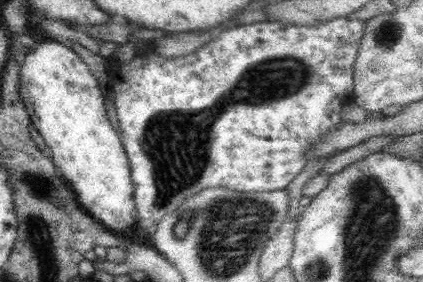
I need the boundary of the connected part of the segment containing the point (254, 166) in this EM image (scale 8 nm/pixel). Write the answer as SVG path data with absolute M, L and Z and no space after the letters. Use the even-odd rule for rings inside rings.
M343 16L343 17L339 17L339 18L335 18L335 19L329 19L329 21L323 21L323 22L319 22L319 23L315 23L315 25L291 25L291 24L290 24L290 23L287 23L287 22L285 22L285 21L276 21L276 20L274 20L274 21L269 21L269 22L261 22L261 23L254 23L254 24L247 24L247 25L242 25L242 26L239 26L239 29L231 29L231 28L230 28L230 27L229 27L229 28L228 28L228 29L223 29L223 33L219 33L219 37L215 37L215 39L213 39L213 41L209 41L209 43L207 43L207 45L205 45L205 47L201 47L201 49L197 49L197 51L193 51L193 53L191 53L191 55L187 55L187 57L177 57L177 59L174 59L174 60L165 60L165 59L162 59L162 58L161 58L161 57L159 57L159 56L157 56L157 54L156 54L156 53L155 53L155 52L154 52L154 50L153 50L153 49L152 49L152 48L151 48L151 47L149 47L149 48L148 48L148 49L147 49L147 50L146 50L146 51L144 51L144 52L143 52L143 53L140 53L140 54L137 54L137 55L136 55L136 56L135 56L135 57L134 57L134 58L132 58L132 59L131 59L131 61L129 61L129 62L128 62L128 63L127 63L127 64L126 64L126 65L123 65L123 67L119 67L119 66L117 66L117 67L116 67L116 68L111 68L111 69L109 69L109 72L108 72L108 84L109 84L109 85L110 85L110 88L111 88L111 89L113 89L113 91L114 91L114 92L115 92L115 103L116 103L116 114L117 114L117 117L118 117L118 121L119 121L119 131L120 131L120 133L121 133L121 138L120 138L120 139L121 139L121 141L122 141L122 144L123 144L123 147L124 147L124 150L125 150L125 151L126 151L126 154L127 154L127 157L128 157L128 163L129 163L129 164L130 164L130 168L131 168L131 177L132 177L132 185L133 185L133 186L134 186L134 202L135 202L135 205L136 205L136 211L137 211L137 219L138 219L138 220L140 220L140 219L143 219L143 221L149 221L149 219L151 219L151 221L154 221L154 223L155 223L155 224L157 224L157 223L158 223L158 221L159 221L159 220L160 220L160 219L163 219L163 218L164 218L164 217L165 217L165 216L167 216L167 215L169 215L169 214L173 214L173 213L175 213L175 211L178 211L178 207L179 207L179 206L180 206L180 205L181 205L181 204L182 204L182 203L183 203L183 202L184 202L184 201L185 201L185 200L186 200L186 199L187 199L187 198L190 198L190 197L191 197L191 195L195 195L195 194L196 194L196 193L197 193L197 192L199 192L199 191L201 191L201 190L204 190L204 189L205 189L205 188L211 188L211 187L219 187L219 186L221 186L221 187L223 187L223 188L229 188L229 190L235 190L235 191L238 191L238 192L270 192L270 191L277 191L277 190L279 190L279 191L281 191L281 190L289 190L289 187L288 187L288 185L289 185L289 184L290 184L290 183L291 183L291 182L293 182L293 181L294 181L294 179L295 179L295 177L297 177L297 175L299 175L299 173L301 173L301 172L302 172L302 171L303 171L303 169L305 169L305 166L306 166L306 165L307 165L307 164L308 164L308 163L309 163L309 162L310 162L310 161L311 161L311 160L316 160L316 159L317 159L317 157L315 157L315 159L310 159L310 157L308 157L308 151L309 151L309 150L310 150L310 149L311 149L311 148L312 148L312 147L313 147L313 146L314 146L314 145L315 145L315 144L316 144L316 143L317 143L317 142L320 142L320 141L321 141L321 140L324 140L324 137L325 137L325 136L326 136L326 135L327 135L327 134L328 134L328 133L329 133L329 132L332 132L332 131L333 131L333 130L336 130L336 129L337 129L337 128L338 128L338 127L339 127L339 126L340 126L340 125L341 125L341 123L342 123L342 109L343 109L343 108L344 108L344 105L345 105L345 104L346 104L346 103L347 103L347 102L348 102L348 101L349 101L349 100L351 100L351 99L352 99L352 93L353 93L353 92L354 92L354 63L355 63L355 60L356 60L356 57L357 57L357 56L358 56L358 51L359 51L359 48L360 48L360 39L361 39L361 38L362 38L362 35L363 35L363 31L364 31L364 29L365 29L365 28L366 28L366 21L362 21L362 20L361 20L361 19L353 19L353 18L351 18L351 17L350 17L350 16Z

